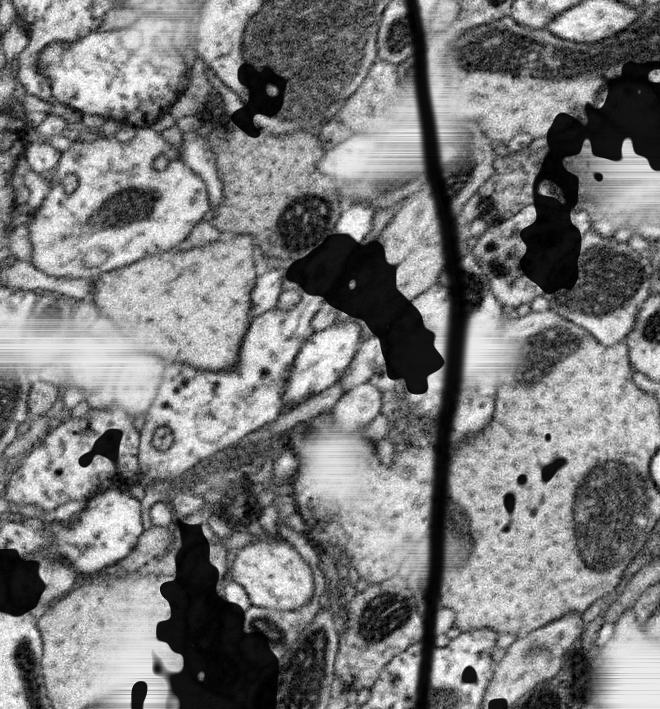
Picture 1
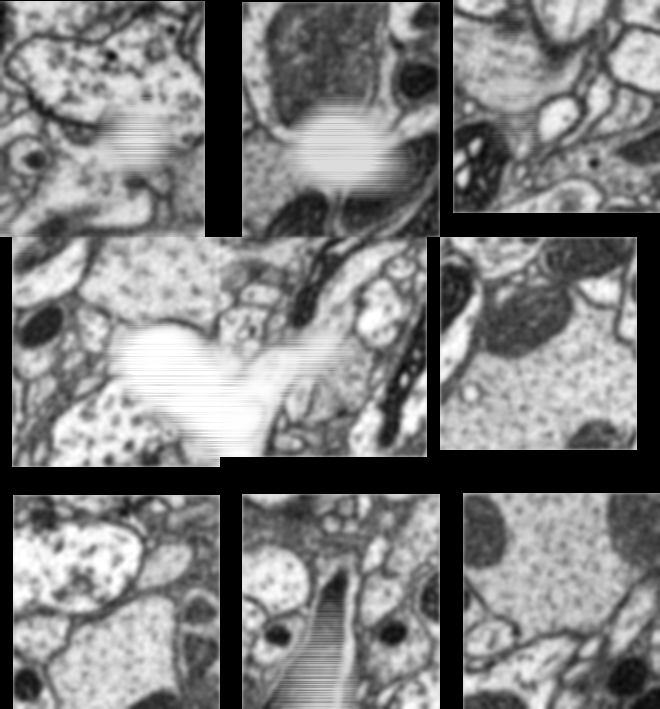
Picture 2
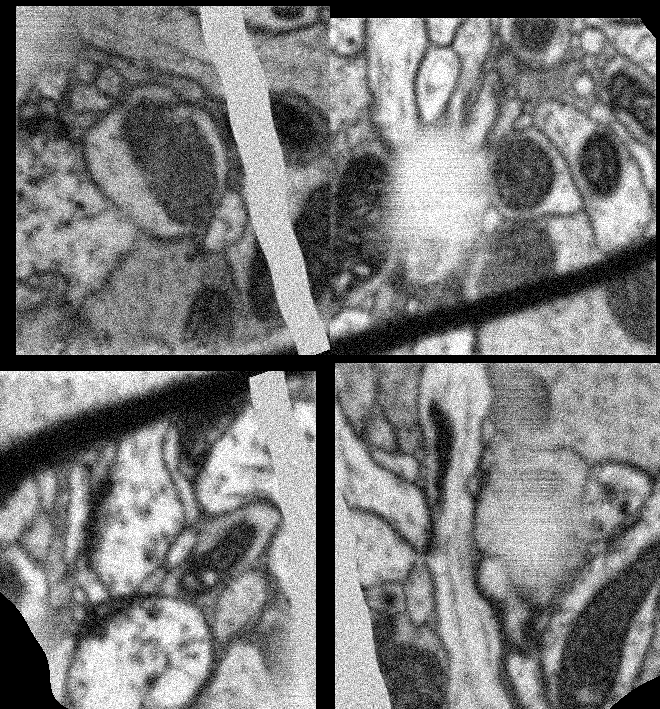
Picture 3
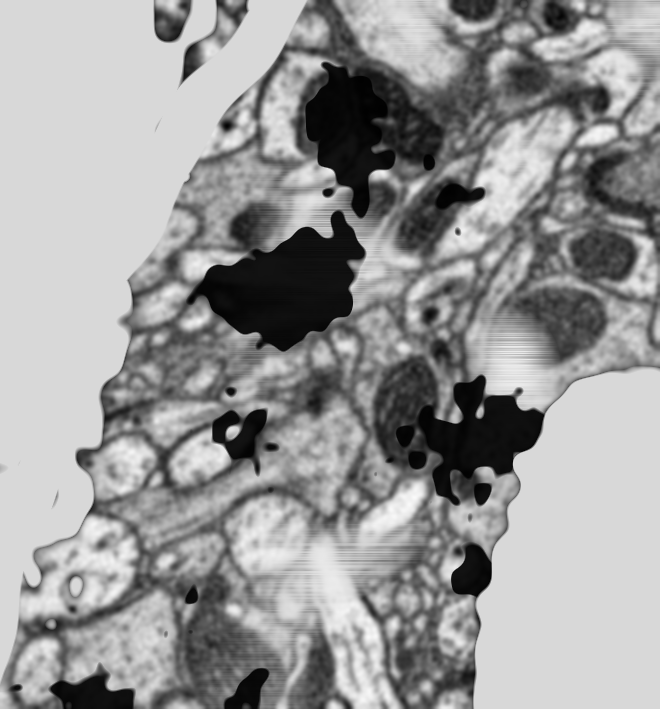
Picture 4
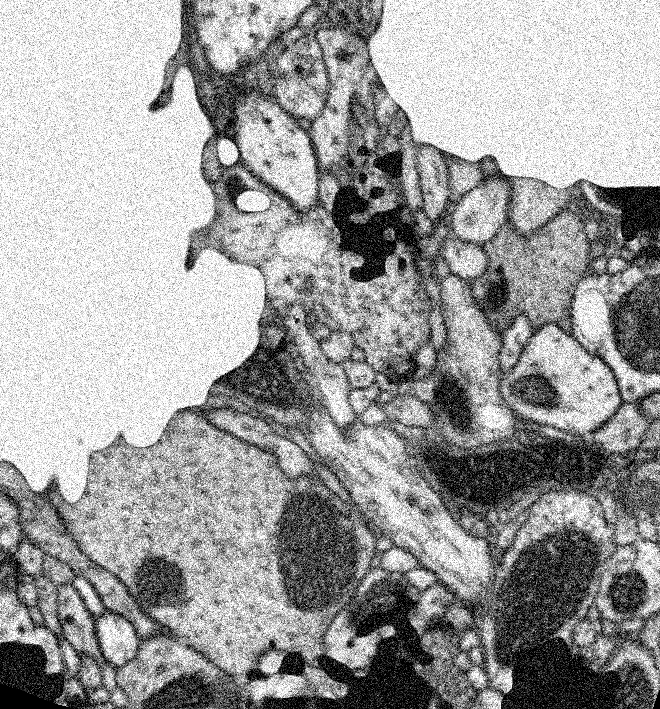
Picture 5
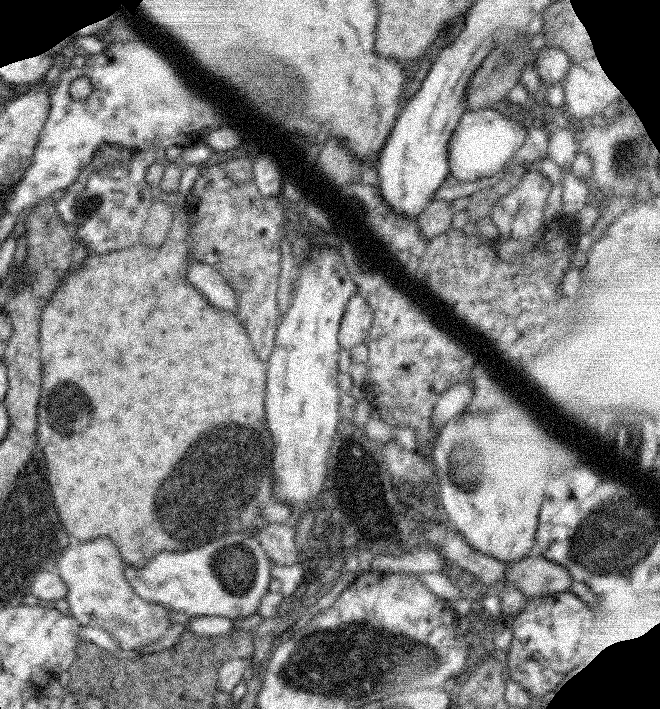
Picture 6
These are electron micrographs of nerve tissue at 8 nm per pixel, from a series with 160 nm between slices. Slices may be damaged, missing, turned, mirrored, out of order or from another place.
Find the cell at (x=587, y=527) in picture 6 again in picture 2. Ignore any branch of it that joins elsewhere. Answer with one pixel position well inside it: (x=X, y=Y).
(x=113, y=84)

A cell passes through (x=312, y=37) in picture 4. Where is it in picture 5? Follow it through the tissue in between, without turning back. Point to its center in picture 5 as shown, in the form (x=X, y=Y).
(x=625, y=431)

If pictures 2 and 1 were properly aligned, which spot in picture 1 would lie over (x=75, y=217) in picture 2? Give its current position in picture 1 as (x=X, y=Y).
(x=97, y=217)

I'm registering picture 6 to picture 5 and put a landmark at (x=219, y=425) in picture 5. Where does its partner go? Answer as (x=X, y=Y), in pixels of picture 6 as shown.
(x=225, y=304)

